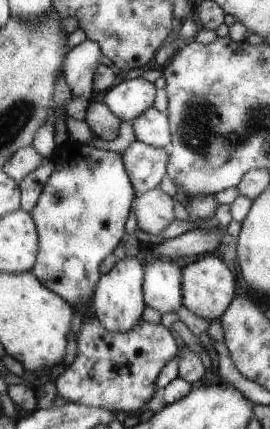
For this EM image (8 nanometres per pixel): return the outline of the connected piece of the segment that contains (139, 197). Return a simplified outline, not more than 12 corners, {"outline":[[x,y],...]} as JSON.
{"outline":[[160,187],[136,195],[138,228],[161,234],[177,199]]}

